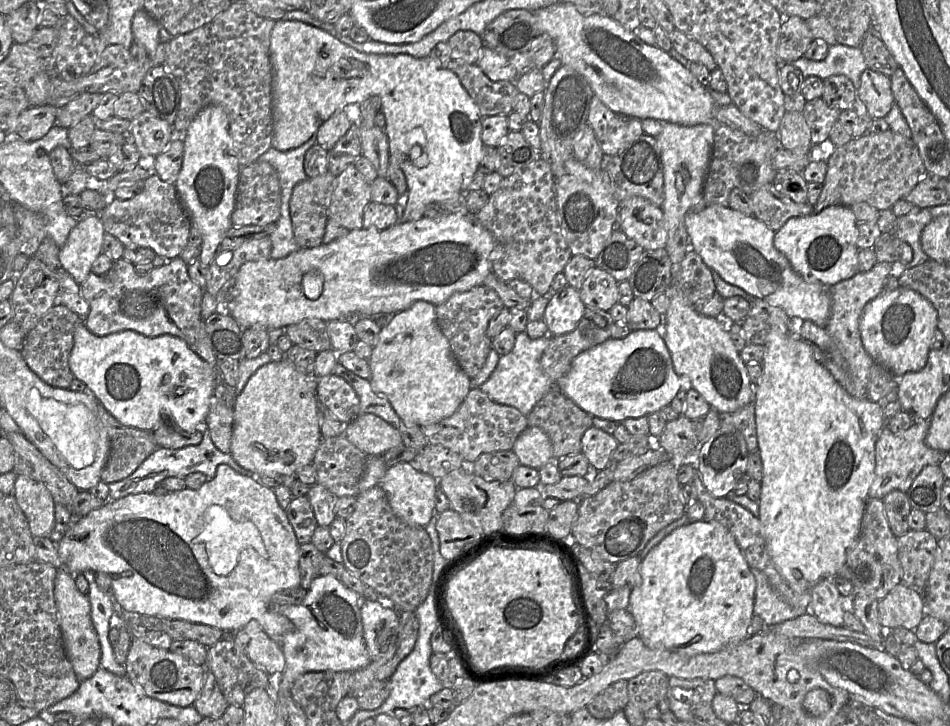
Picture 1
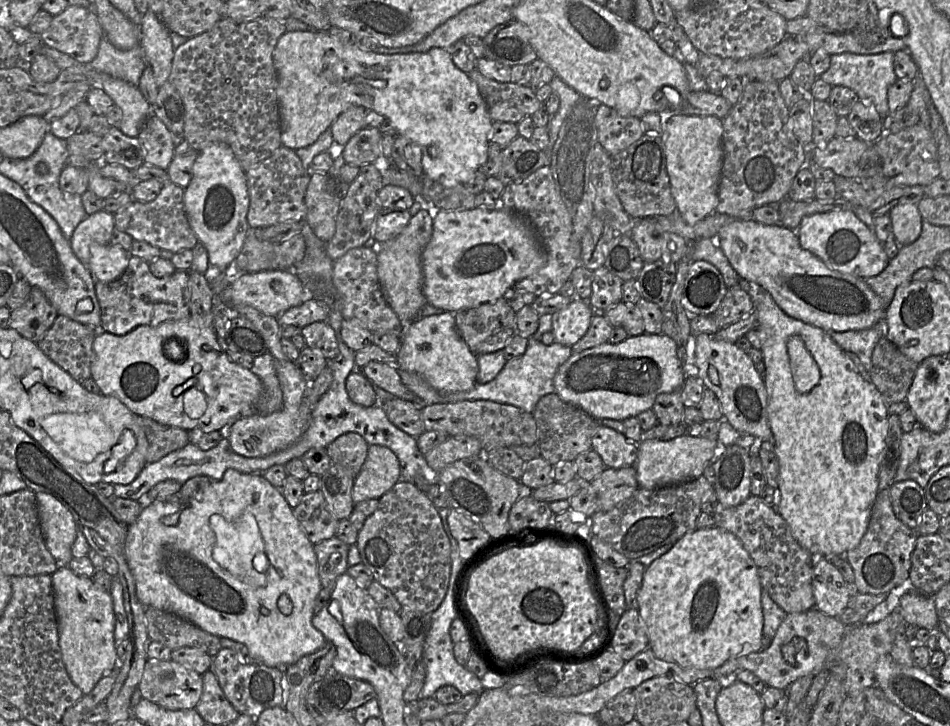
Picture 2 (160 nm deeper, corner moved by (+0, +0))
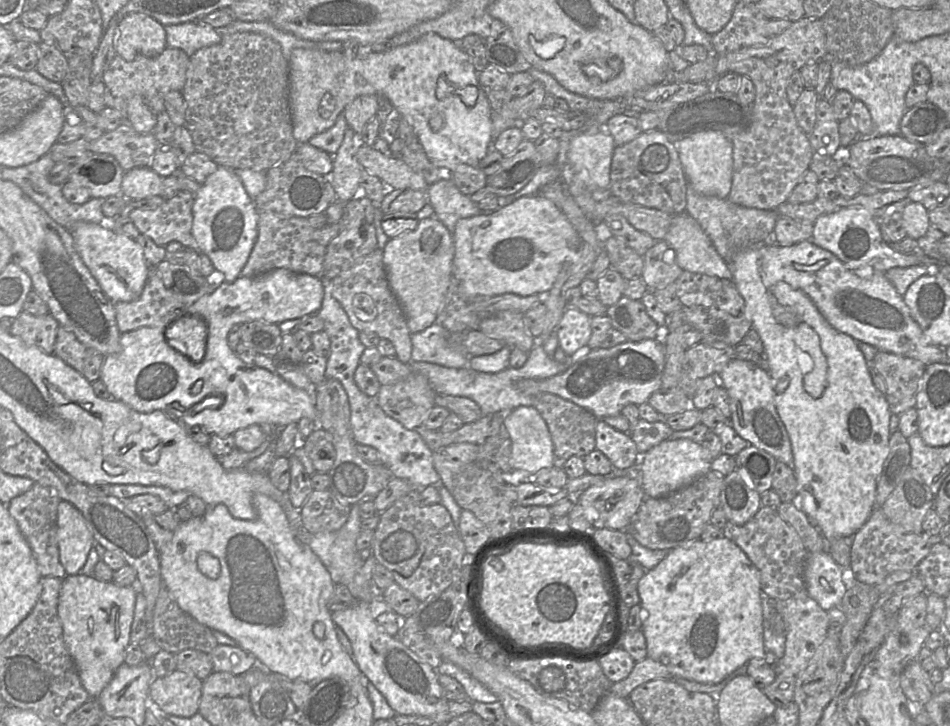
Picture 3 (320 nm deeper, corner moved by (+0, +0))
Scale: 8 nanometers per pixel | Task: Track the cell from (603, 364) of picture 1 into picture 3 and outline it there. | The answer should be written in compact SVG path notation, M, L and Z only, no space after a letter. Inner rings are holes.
M656 339L626 341L611 348L592 349L561 374L543 380L524 379L517 383L522 392L538 396L555 394L590 411L597 419L621 414L628 404L647 403L662 382L665 346Z

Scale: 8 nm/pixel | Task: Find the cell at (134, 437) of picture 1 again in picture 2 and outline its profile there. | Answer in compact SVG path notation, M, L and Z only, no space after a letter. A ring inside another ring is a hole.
M134 415L134 422L142 427L149 442L146 454L147 464L156 462L170 452L190 443L188 430L161 424L139 415Z

